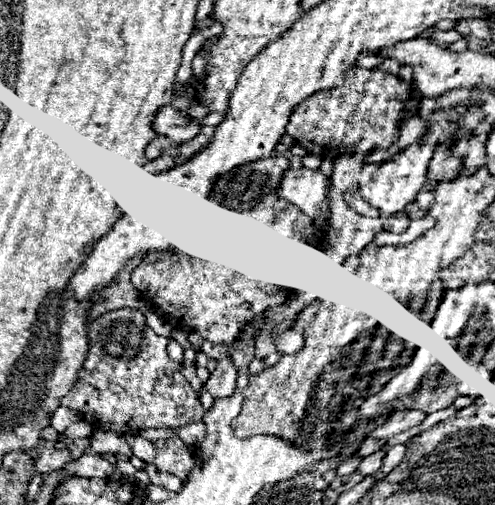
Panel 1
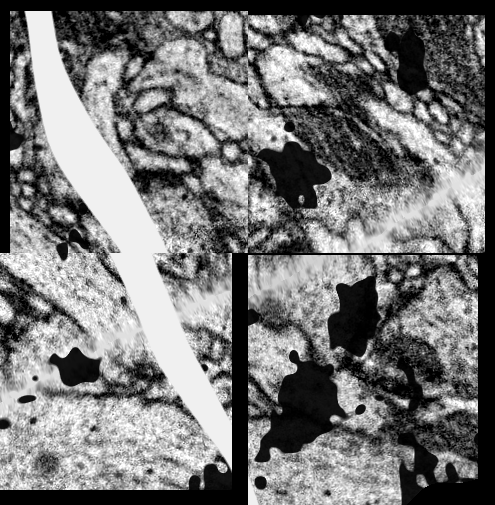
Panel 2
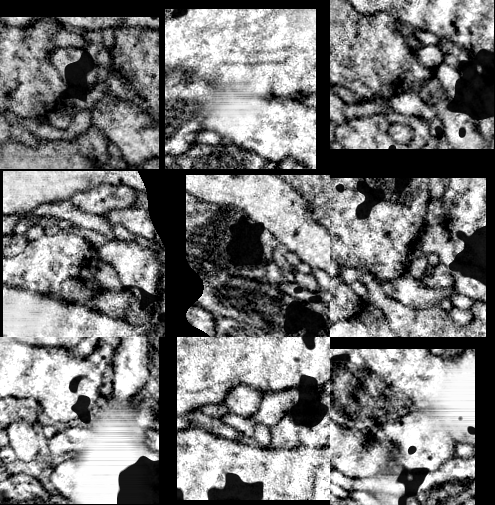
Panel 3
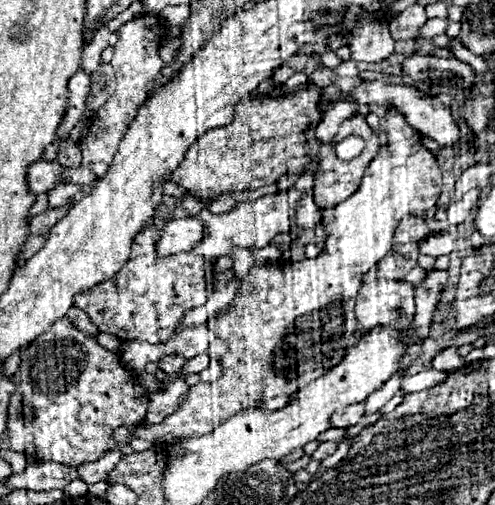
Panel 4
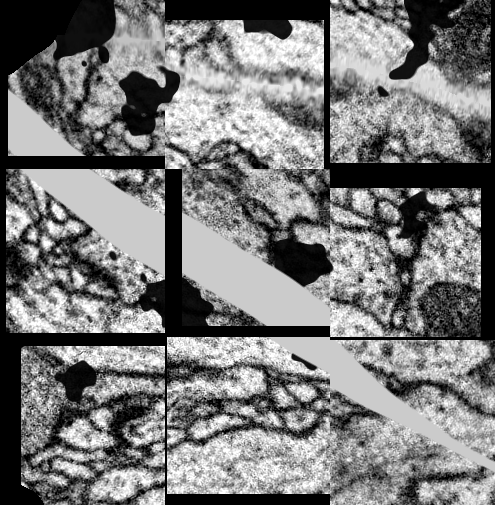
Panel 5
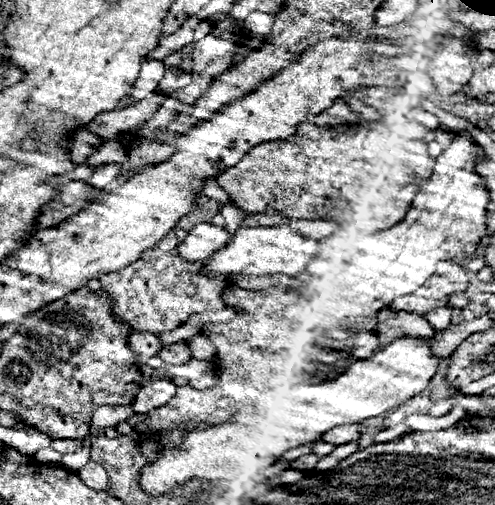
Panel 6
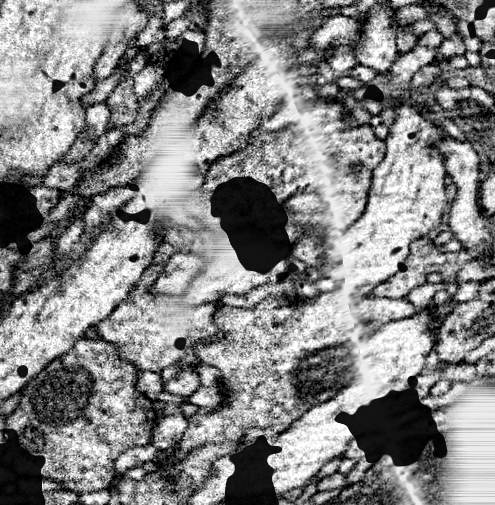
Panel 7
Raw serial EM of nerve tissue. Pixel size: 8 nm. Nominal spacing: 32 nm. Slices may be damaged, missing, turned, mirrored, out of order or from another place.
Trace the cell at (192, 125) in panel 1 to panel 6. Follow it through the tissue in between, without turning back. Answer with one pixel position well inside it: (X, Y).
(83, 144)

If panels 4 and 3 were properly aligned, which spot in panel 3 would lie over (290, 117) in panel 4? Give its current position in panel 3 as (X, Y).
(397, 65)

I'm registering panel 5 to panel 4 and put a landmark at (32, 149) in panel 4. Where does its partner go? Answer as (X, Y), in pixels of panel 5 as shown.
(278, 436)

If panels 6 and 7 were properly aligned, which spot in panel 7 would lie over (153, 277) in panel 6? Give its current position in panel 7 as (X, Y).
(143, 316)

